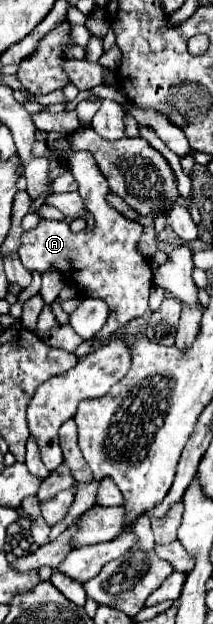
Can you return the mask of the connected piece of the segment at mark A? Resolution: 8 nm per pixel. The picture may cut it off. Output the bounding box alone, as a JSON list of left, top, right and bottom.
[19,133,153,341]

